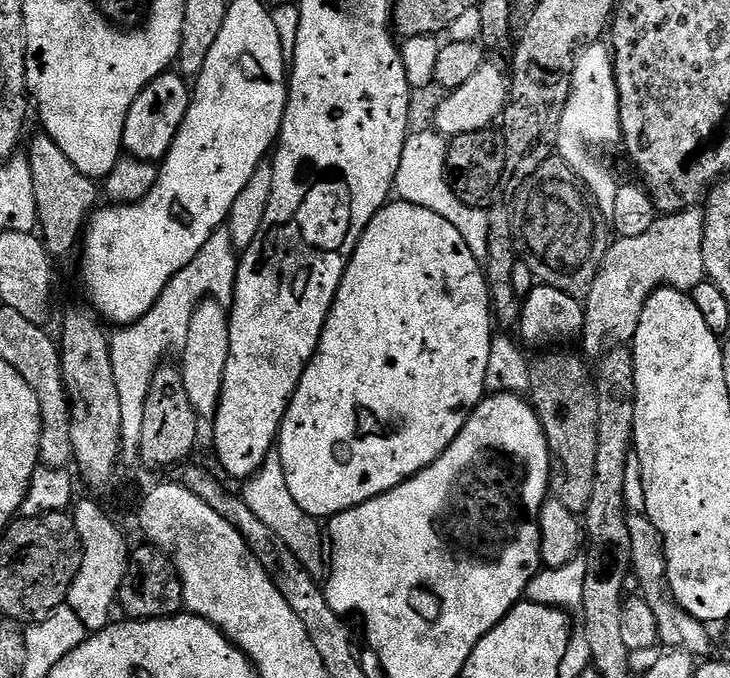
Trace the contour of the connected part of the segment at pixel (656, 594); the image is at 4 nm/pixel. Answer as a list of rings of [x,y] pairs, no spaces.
[[[632,514],[627,517],[630,538],[632,539],[632,567],[630,569],[634,580],[640,583],[639,595],[654,610],[654,619],[658,622],[660,644],[668,650],[699,653],[699,648],[708,644],[708,632],[705,621],[696,620],[686,610],[676,605],[671,592],[668,591],[668,571],[664,557],[664,543],[658,530],[649,522],[647,515]]]

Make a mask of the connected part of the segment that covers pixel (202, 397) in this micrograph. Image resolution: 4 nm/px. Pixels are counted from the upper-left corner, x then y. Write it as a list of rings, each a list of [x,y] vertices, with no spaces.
[[[203,300],[190,318],[190,330],[186,330],[186,342],[179,353],[178,367],[182,374],[182,386],[186,386],[186,395],[197,417],[215,417],[218,402],[222,394],[222,378],[226,374],[226,358],[230,358],[229,309],[217,300]]]

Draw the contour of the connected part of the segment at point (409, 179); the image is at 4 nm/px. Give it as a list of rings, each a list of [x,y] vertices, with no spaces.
[[[435,130],[429,132],[413,131],[406,138],[406,146],[402,150],[402,162],[398,166],[394,192],[397,197],[414,206],[422,206],[426,210],[434,210],[462,234],[466,246],[470,246],[470,254],[474,258],[484,261],[488,256],[486,245],[487,235],[490,234],[490,222],[487,211],[480,206],[464,204],[454,194],[451,184],[448,183],[448,171],[446,170],[446,154],[448,153],[448,140]]]

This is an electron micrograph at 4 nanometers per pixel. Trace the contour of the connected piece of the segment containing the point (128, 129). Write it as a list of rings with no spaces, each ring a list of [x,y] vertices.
[[[169,70],[151,80],[142,90],[142,94],[134,98],[134,106],[130,106],[130,114],[124,127],[123,151],[136,160],[163,161],[182,126],[182,118],[186,118],[186,110],[190,105],[190,84],[183,75]]]

